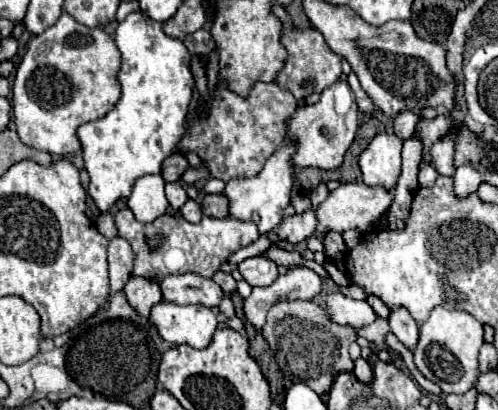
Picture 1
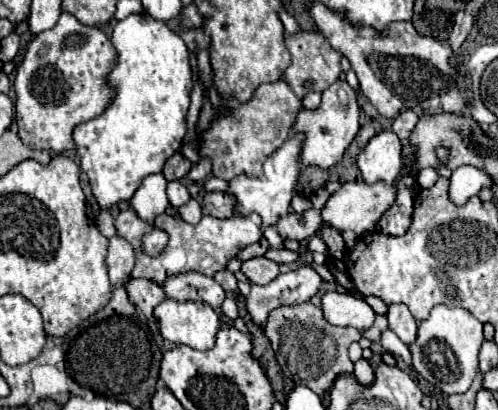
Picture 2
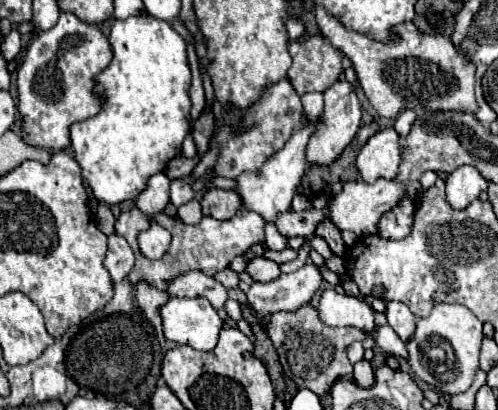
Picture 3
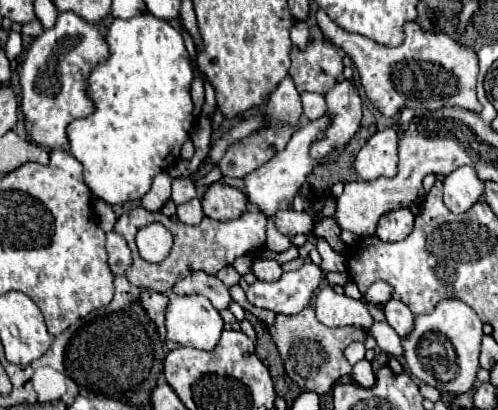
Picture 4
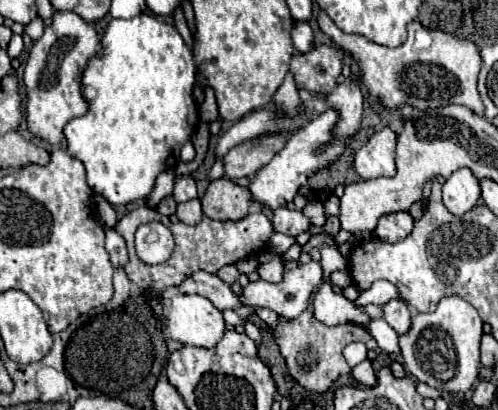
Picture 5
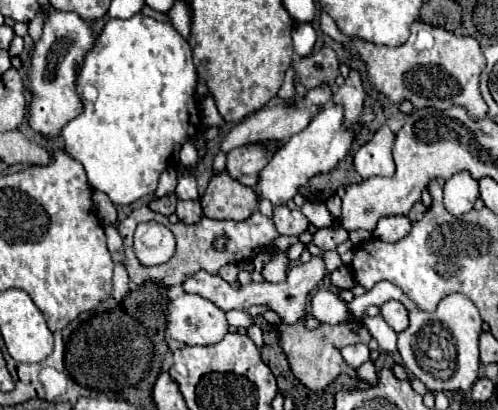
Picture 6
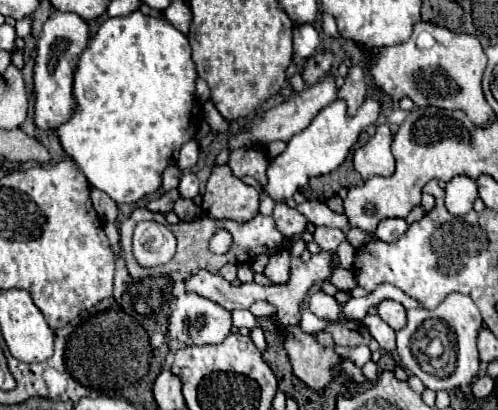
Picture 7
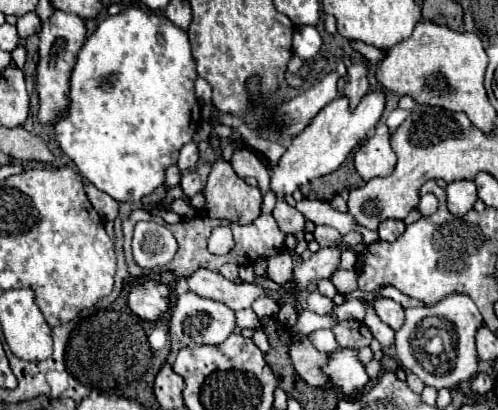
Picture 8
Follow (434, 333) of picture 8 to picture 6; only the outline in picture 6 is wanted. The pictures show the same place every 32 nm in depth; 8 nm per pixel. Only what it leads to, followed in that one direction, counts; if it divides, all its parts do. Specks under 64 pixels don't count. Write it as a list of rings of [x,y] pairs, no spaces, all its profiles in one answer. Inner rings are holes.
[[[448,294],[434,312],[410,310],[410,326],[398,334],[398,352],[404,368],[408,368],[408,372],[430,390],[464,392],[472,388],[478,378],[480,332],[482,318],[476,306],[462,294]],[[434,344],[438,350],[434,350]]]

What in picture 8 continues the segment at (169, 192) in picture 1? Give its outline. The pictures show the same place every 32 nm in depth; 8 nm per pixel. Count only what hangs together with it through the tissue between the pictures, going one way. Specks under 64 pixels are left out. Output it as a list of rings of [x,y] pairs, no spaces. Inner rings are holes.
[[[184,172],[182,174],[182,180],[180,180],[180,188],[182,192],[186,194],[186,198],[192,198],[194,194],[198,194],[202,190],[202,184],[200,184],[200,178],[196,172]]]

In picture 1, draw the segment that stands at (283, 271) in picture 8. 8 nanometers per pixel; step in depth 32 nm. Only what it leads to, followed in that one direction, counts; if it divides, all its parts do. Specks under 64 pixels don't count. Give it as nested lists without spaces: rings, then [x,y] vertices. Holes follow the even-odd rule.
[[[254,256],[254,258],[246,258],[244,262],[238,264],[238,270],[242,274],[242,278],[254,288],[266,288],[268,284],[272,284],[278,278],[278,266],[268,260],[266,256]]]

